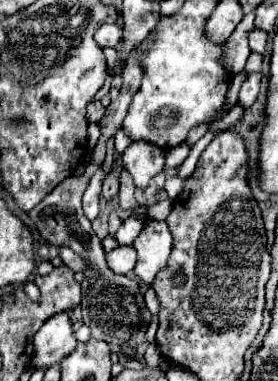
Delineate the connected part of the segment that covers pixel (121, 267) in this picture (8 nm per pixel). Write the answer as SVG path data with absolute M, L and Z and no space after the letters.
M118 246L106 254L106 262L116 274L128 274L136 266L136 250L132 246Z

